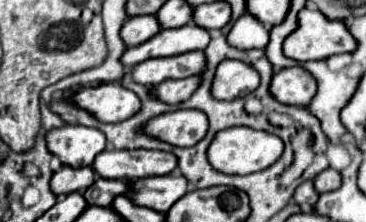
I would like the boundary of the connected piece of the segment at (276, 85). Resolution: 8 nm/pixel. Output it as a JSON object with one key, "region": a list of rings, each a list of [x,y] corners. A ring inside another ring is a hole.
{"region":[[[283,68],[275,72],[271,82],[271,94],[283,104],[307,106],[317,92],[317,82],[313,86],[313,76],[301,68]]]}

